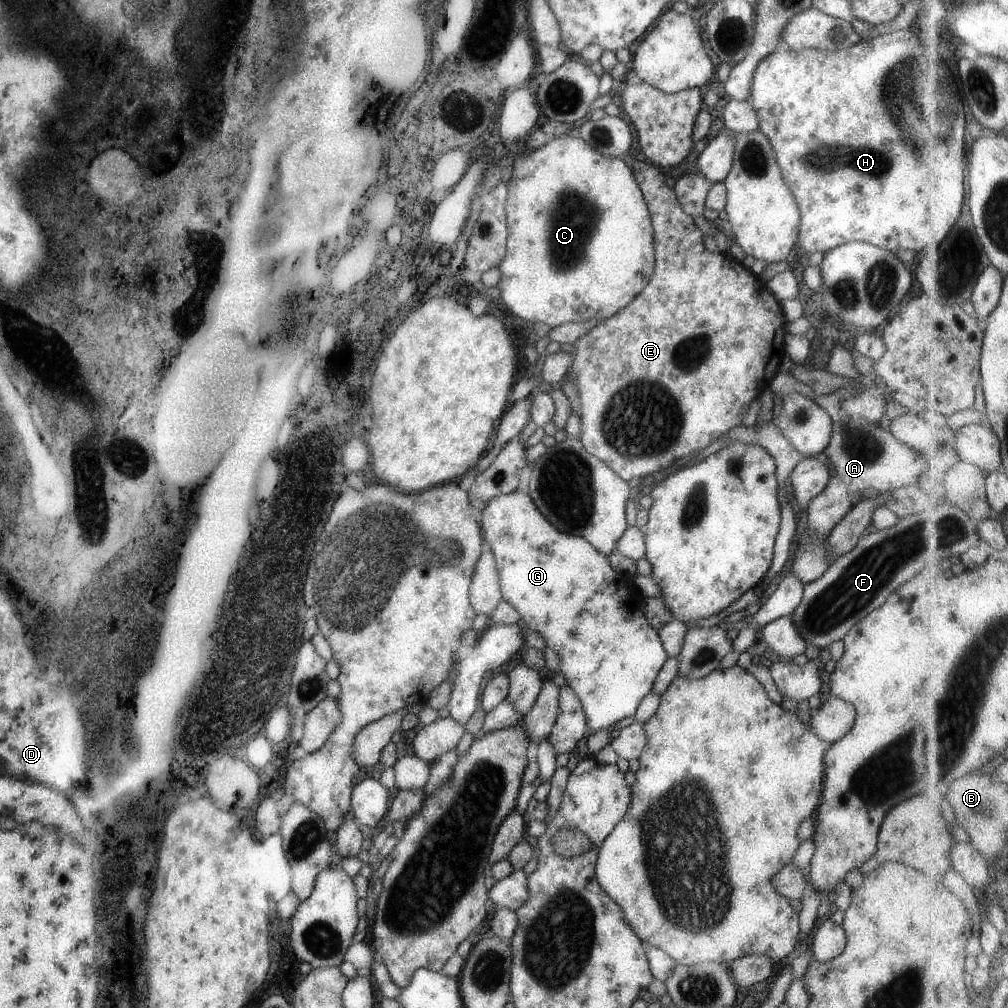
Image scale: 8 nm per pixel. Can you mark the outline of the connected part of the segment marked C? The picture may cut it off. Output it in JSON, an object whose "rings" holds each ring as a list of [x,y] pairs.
{"rings":[[[567,134],[553,137],[542,148],[522,154],[515,160],[511,169],[511,180],[507,186],[507,200],[505,200],[505,214],[507,238],[506,253],[503,262],[499,264],[501,280],[497,285],[500,301],[509,308],[511,314],[534,322],[542,322],[550,327],[556,327],[563,322],[583,322],[588,320],[601,321],[609,318],[627,306],[645,288],[654,272],[653,226],[650,214],[643,200],[632,170],[619,157],[599,154],[592,146],[583,142],[582,138],[574,138]]]}

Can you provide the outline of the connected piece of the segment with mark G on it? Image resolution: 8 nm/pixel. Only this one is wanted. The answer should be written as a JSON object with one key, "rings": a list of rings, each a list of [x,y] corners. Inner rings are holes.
{"rings":[[[510,492],[506,495],[497,495],[489,499],[483,509],[480,510],[482,517],[480,523],[480,538],[485,540],[487,550],[491,551],[497,567],[498,583],[500,588],[500,598],[509,602],[519,613],[520,624],[529,632],[537,632],[543,636],[546,646],[557,652],[560,663],[558,664],[559,673],[565,677],[565,682],[569,688],[578,696],[586,716],[586,726],[589,732],[597,732],[600,728],[607,728],[613,723],[627,722],[635,712],[641,698],[652,690],[652,684],[657,672],[661,668],[663,661],[668,657],[661,644],[658,632],[651,628],[643,617],[641,605],[643,596],[636,590],[631,579],[621,571],[613,570],[604,554],[593,548],[583,537],[570,535],[558,531],[538,510],[535,508],[531,497],[523,492]]]}

